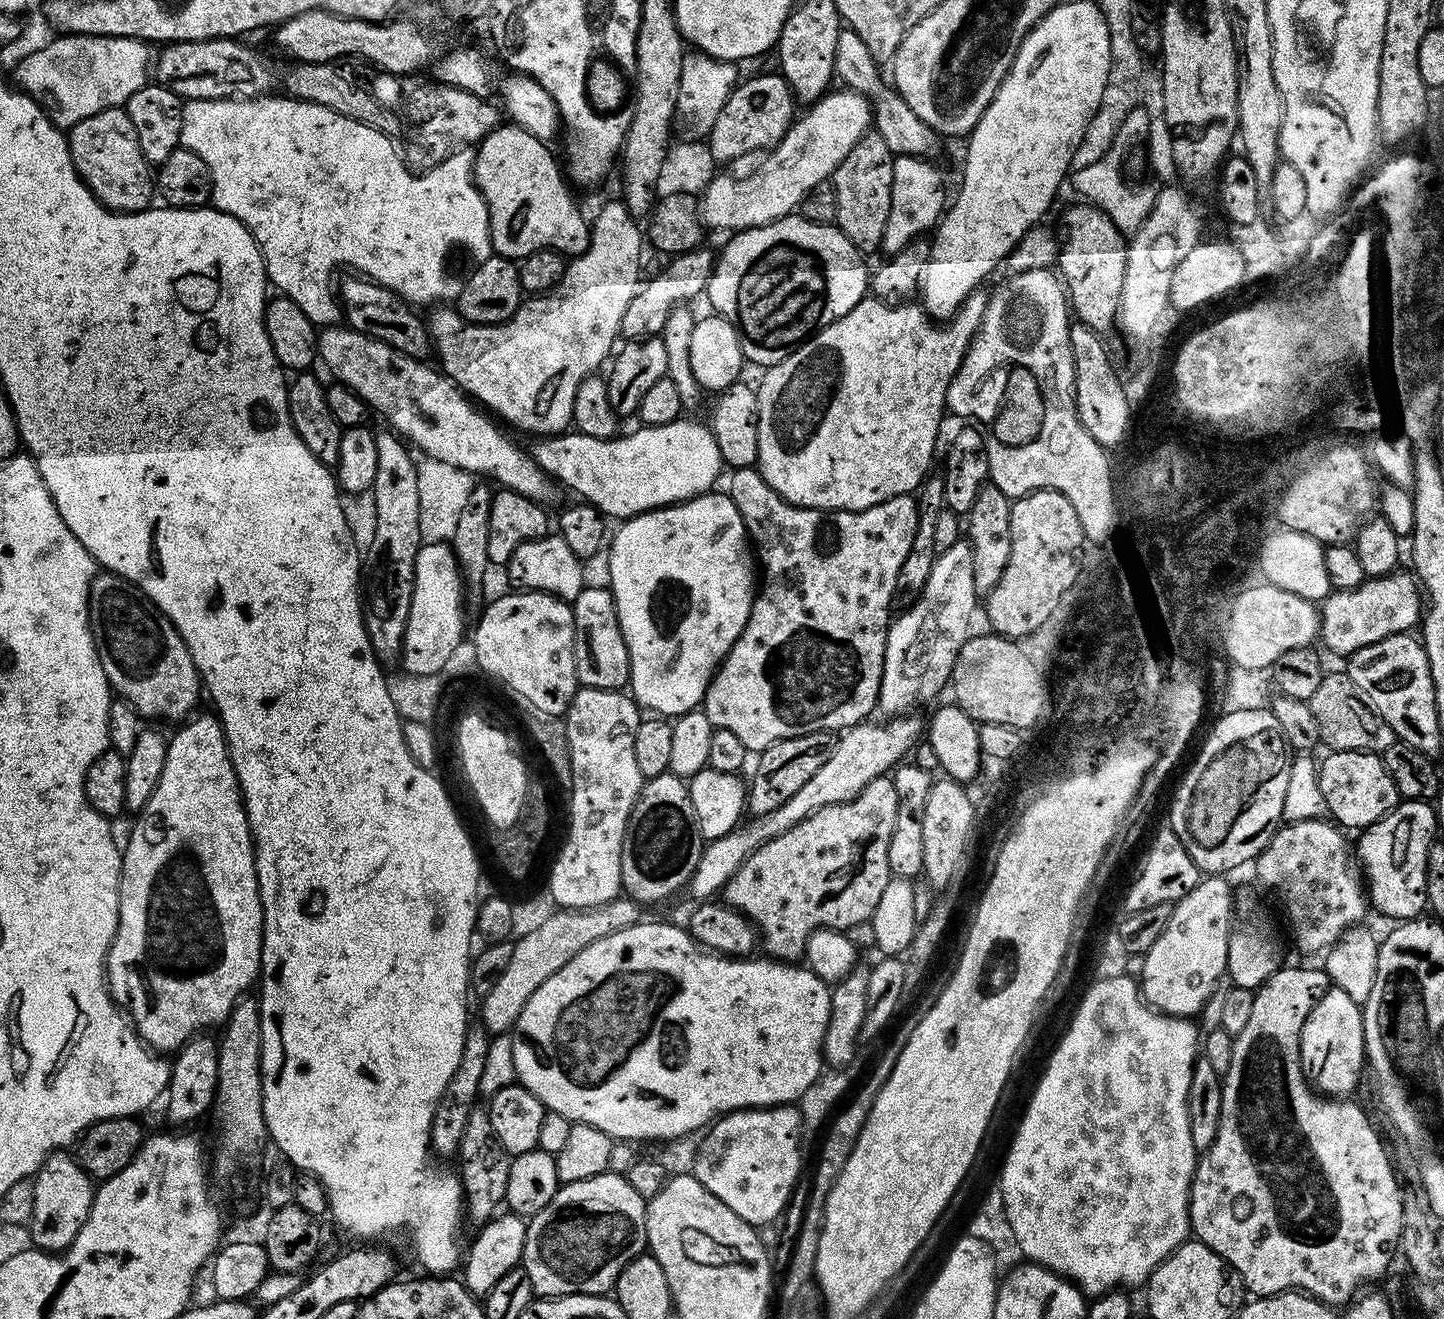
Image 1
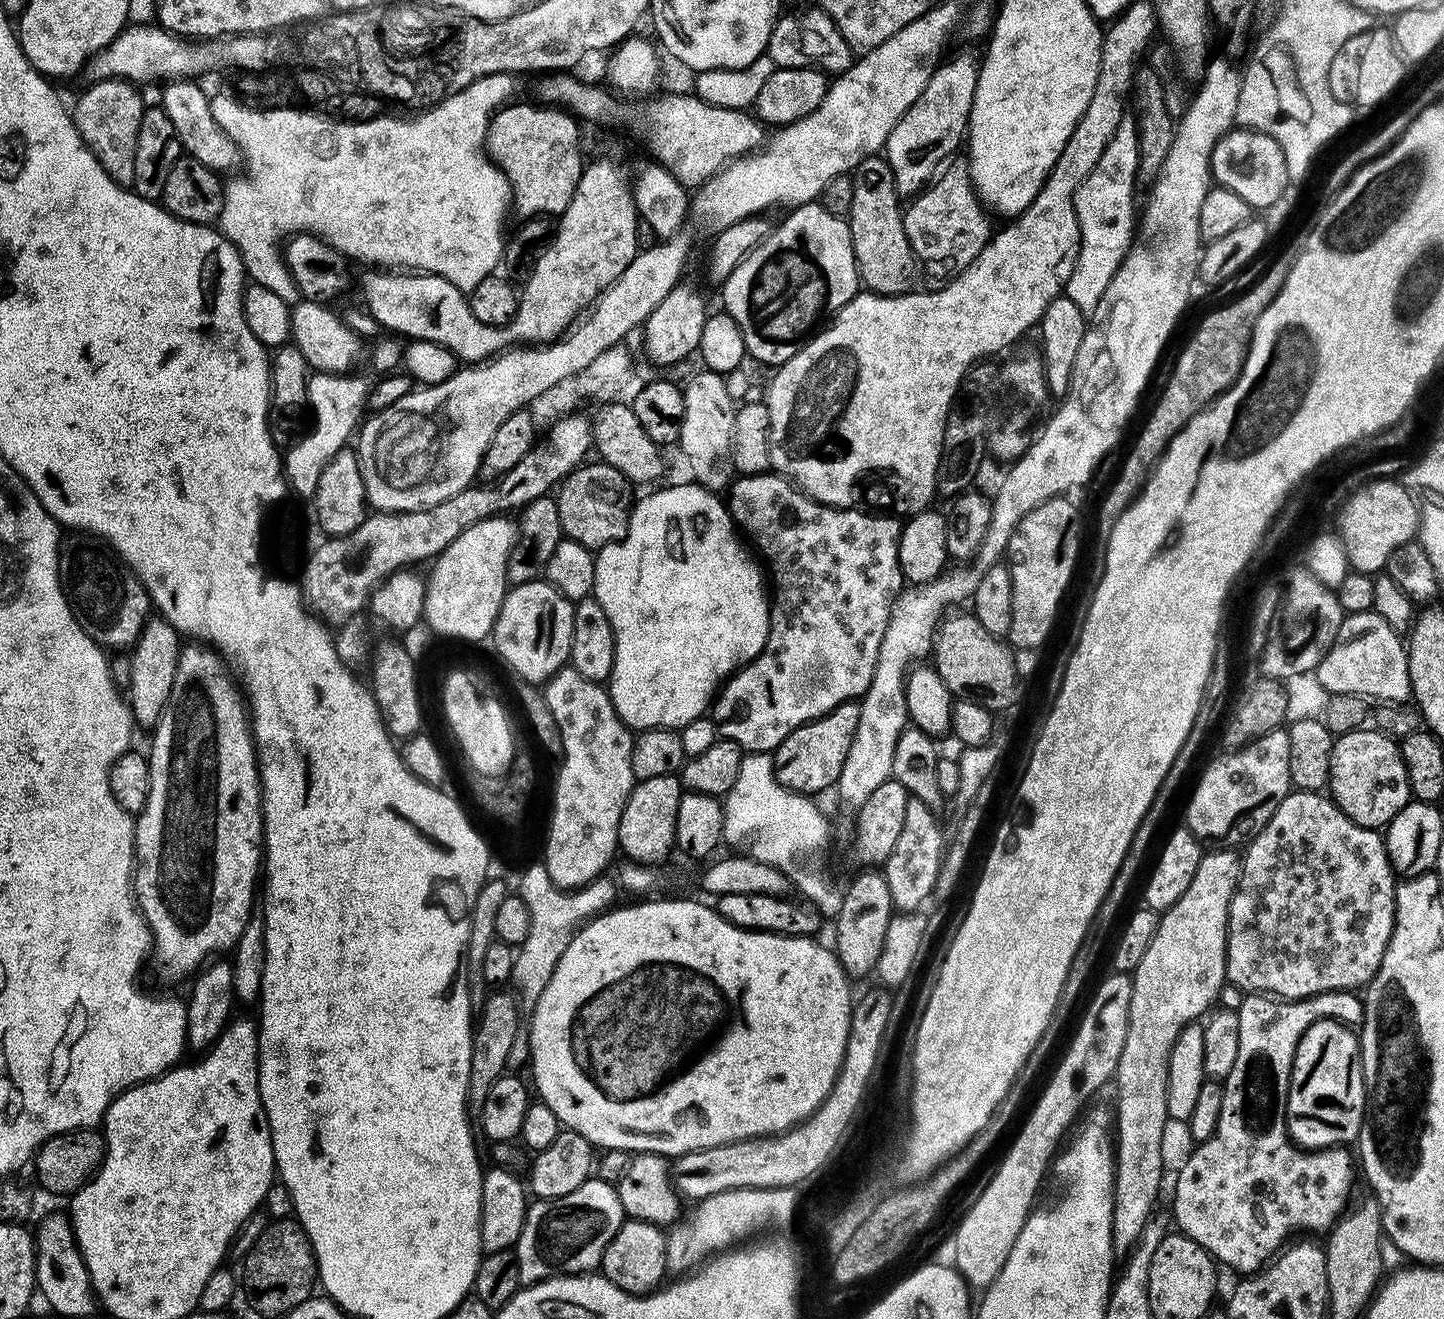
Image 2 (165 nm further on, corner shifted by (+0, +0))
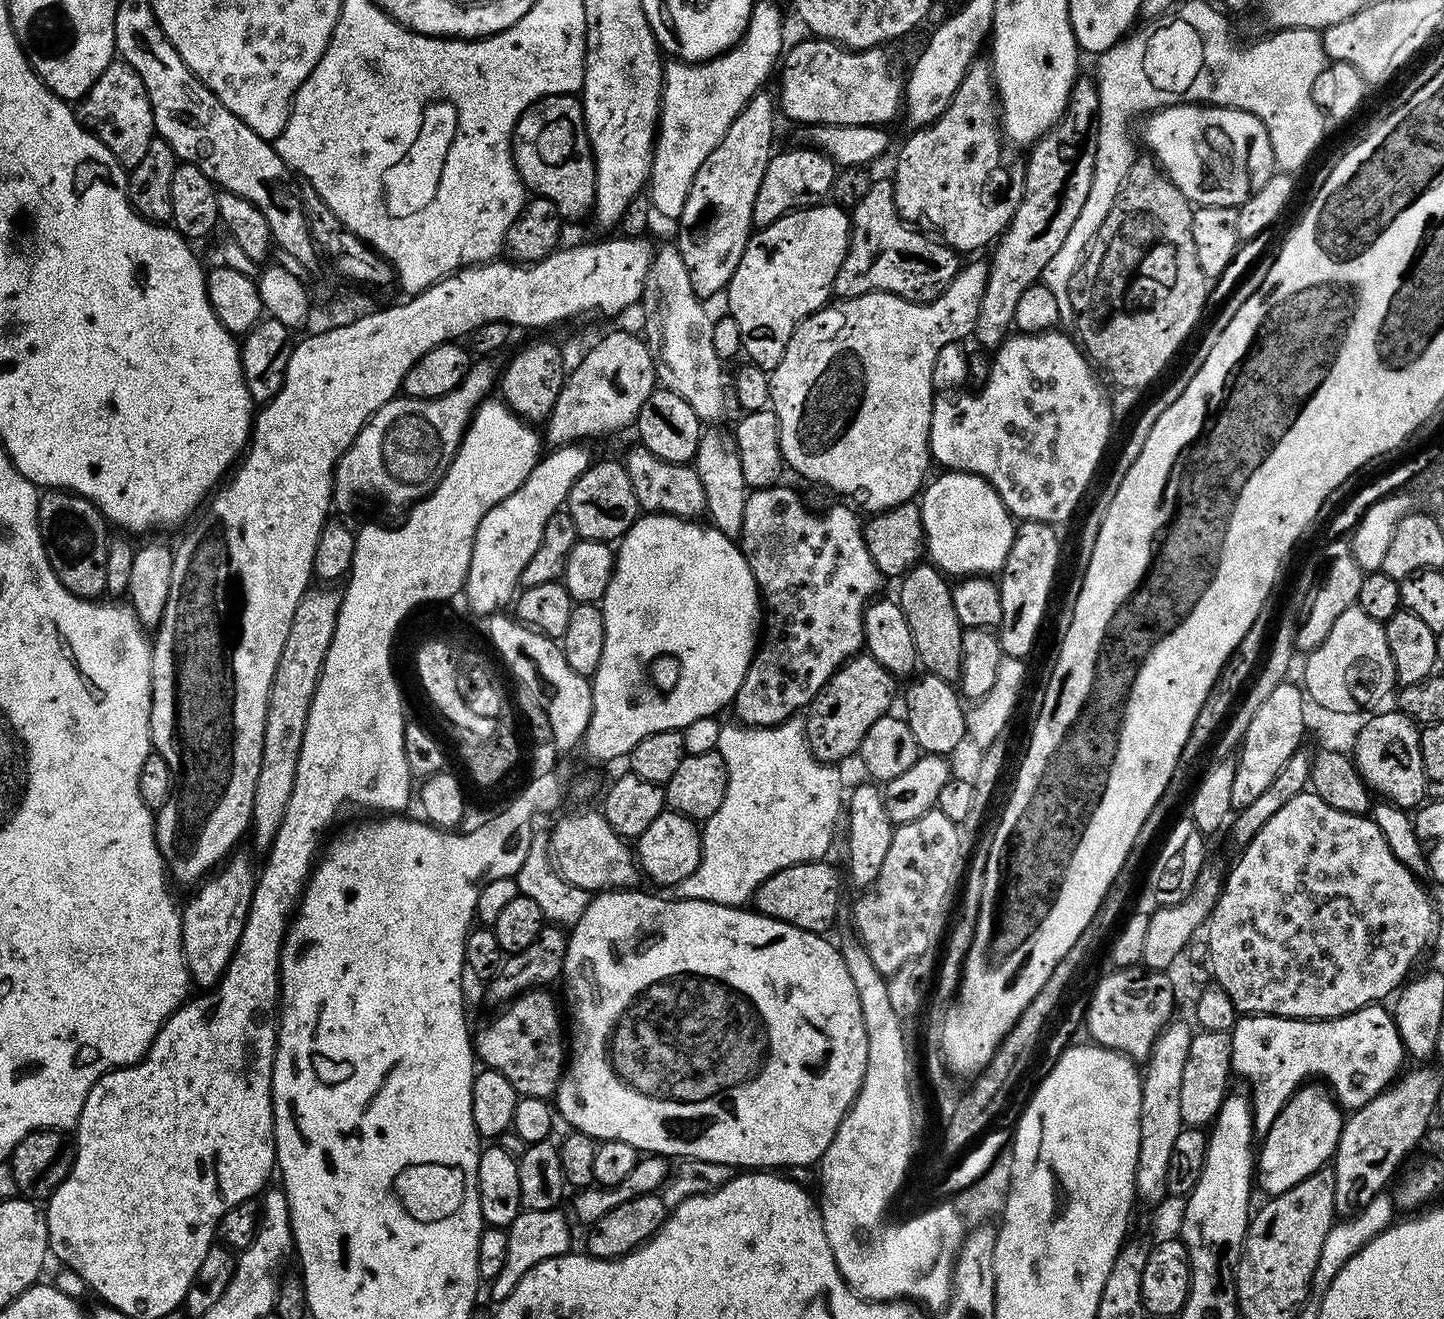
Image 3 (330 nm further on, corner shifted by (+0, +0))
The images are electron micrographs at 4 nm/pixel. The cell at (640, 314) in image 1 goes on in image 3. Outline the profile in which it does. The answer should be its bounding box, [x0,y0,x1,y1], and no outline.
[752,146,838,229]

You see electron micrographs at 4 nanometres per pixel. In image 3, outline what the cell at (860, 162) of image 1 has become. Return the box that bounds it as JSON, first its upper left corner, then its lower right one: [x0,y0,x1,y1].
[832,179,958,302]

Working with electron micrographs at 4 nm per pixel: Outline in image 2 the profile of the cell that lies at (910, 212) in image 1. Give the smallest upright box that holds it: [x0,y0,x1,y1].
[882,52,980,198]

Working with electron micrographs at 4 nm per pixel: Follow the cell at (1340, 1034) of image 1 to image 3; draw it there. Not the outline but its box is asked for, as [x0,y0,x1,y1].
[1256,1082,1345,1197]

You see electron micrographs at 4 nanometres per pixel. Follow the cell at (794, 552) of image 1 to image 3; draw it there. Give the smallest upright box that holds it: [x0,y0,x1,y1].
[734,486,882,728]

